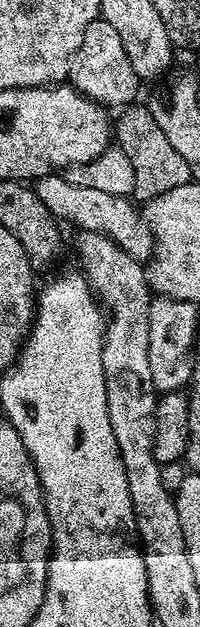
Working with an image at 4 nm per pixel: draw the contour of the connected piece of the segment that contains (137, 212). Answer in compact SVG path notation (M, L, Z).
M60 173L35 180L34 190L42 205L46 205L56 220L64 222L65 219L68 223L77 223L77 228L96 231L113 239L122 249L126 249L126 253L130 253L130 257L141 261L151 260L154 250L152 230L144 220L141 208L131 198L105 193L102 189L90 189L86 185L74 185Z

